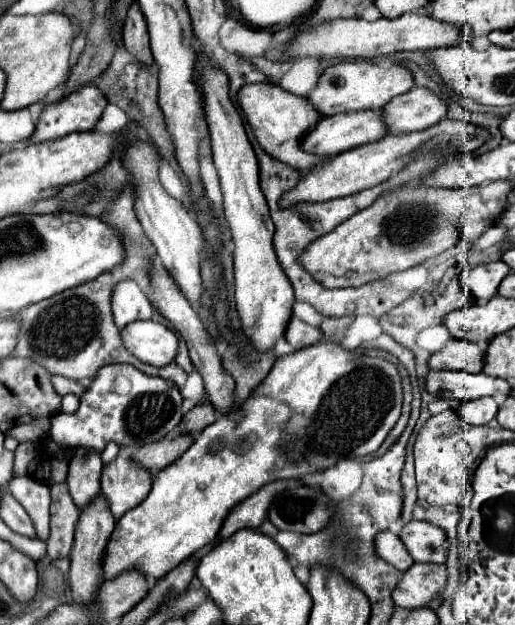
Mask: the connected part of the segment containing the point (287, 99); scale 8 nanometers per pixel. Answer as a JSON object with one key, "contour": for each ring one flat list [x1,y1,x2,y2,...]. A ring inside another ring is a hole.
{"contour":[[259,83,259,85,241,87,237,93,237,103,241,105,241,111,243,111,249,127,251,127,251,131,255,133,257,143,271,157,275,157,275,159,279,159,279,161,283,161,283,163,299,169,299,171,307,171,307,169,325,161,325,157,305,153,299,147,301,135,311,133,313,127,317,125,317,121,321,119,319,111,315,111,311,107,311,103,307,103,305,97,293,95,275,83]]}

